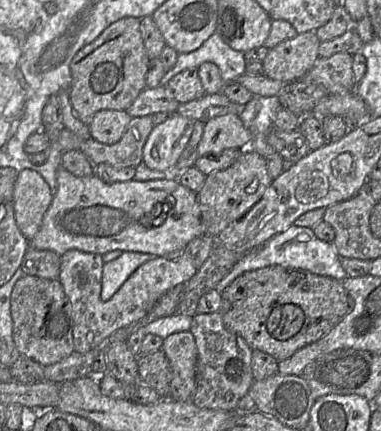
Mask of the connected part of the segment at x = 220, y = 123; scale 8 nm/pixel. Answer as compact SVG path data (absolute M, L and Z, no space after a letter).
M225 114L205 122L198 144L198 157L224 149L246 149L252 139L238 114Z

